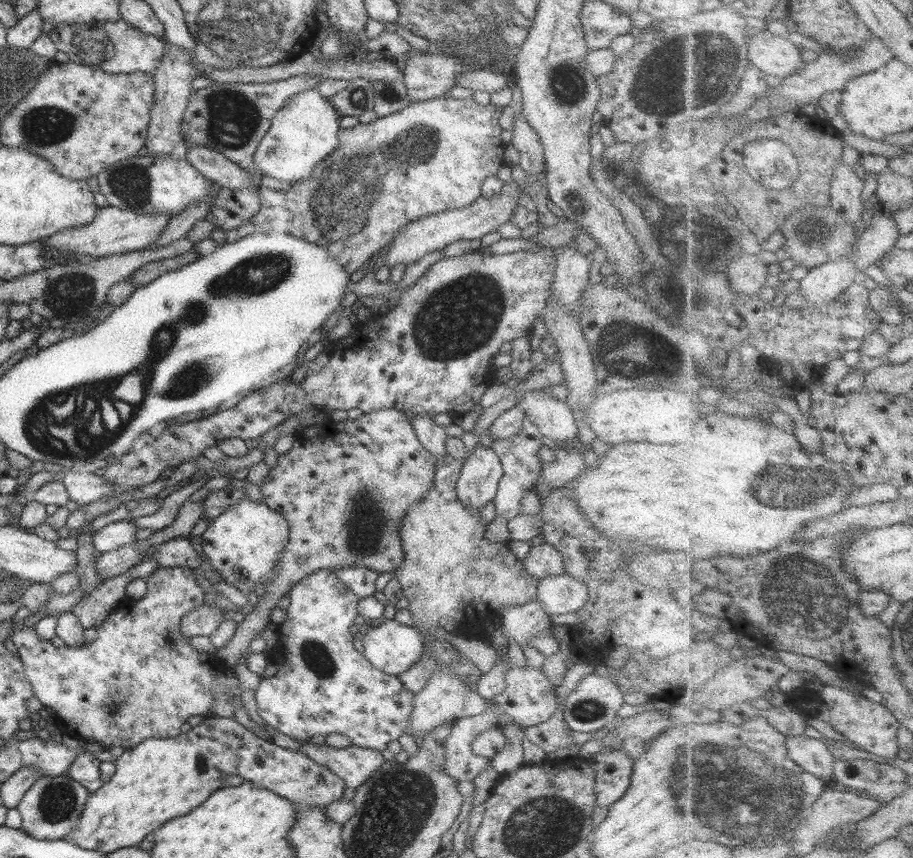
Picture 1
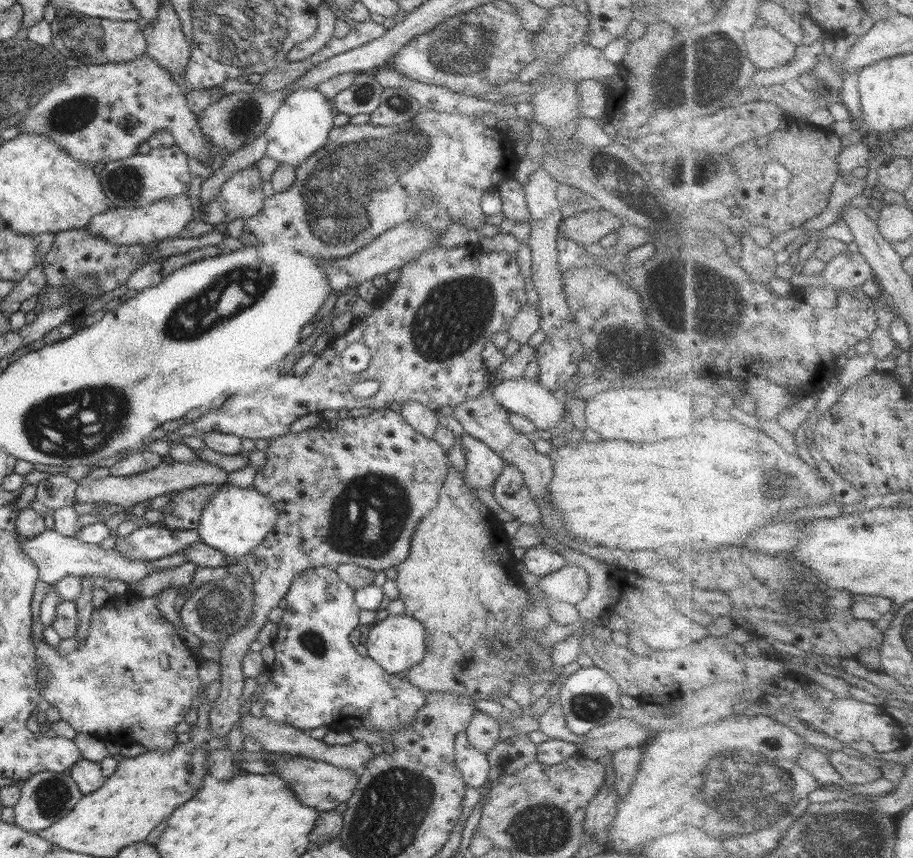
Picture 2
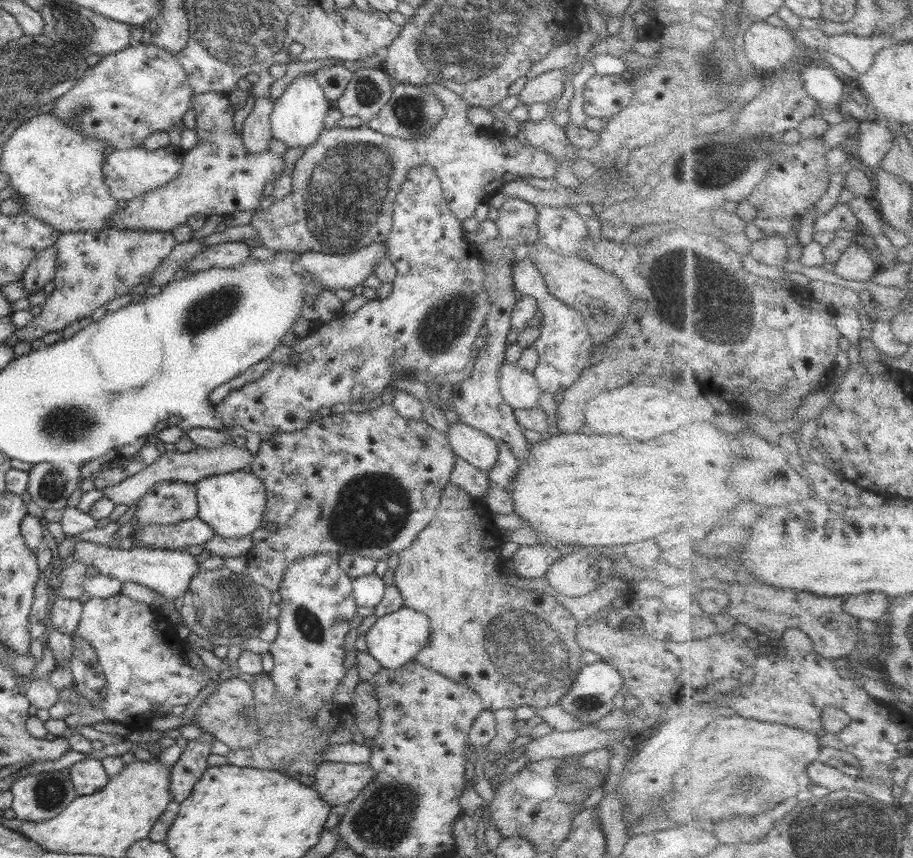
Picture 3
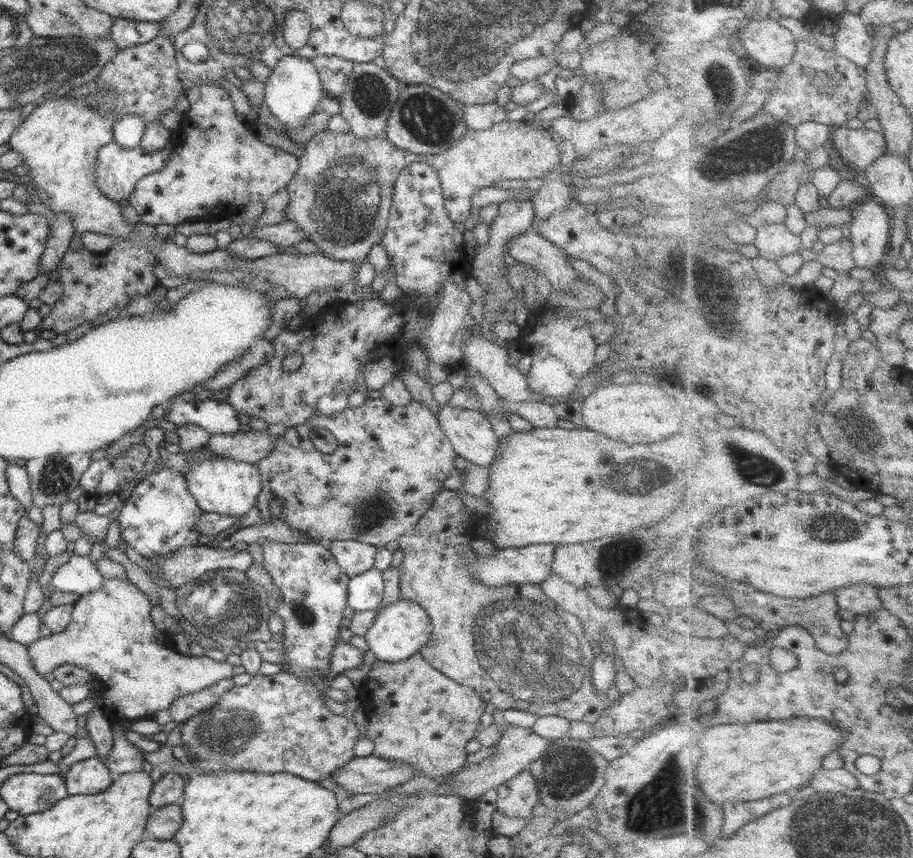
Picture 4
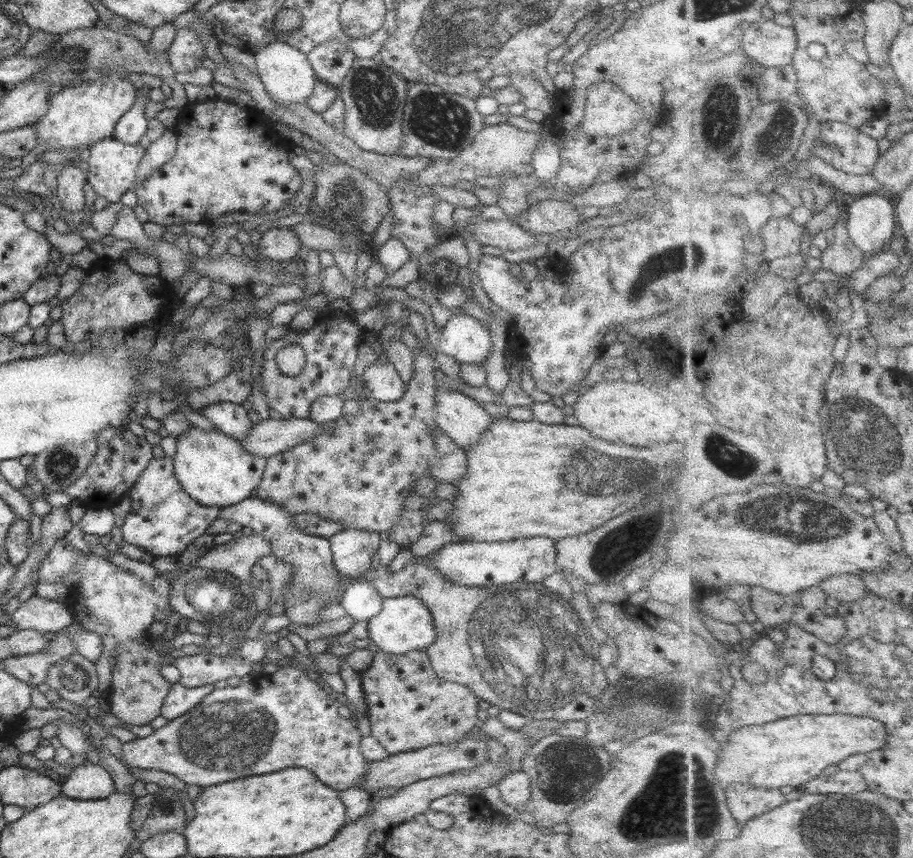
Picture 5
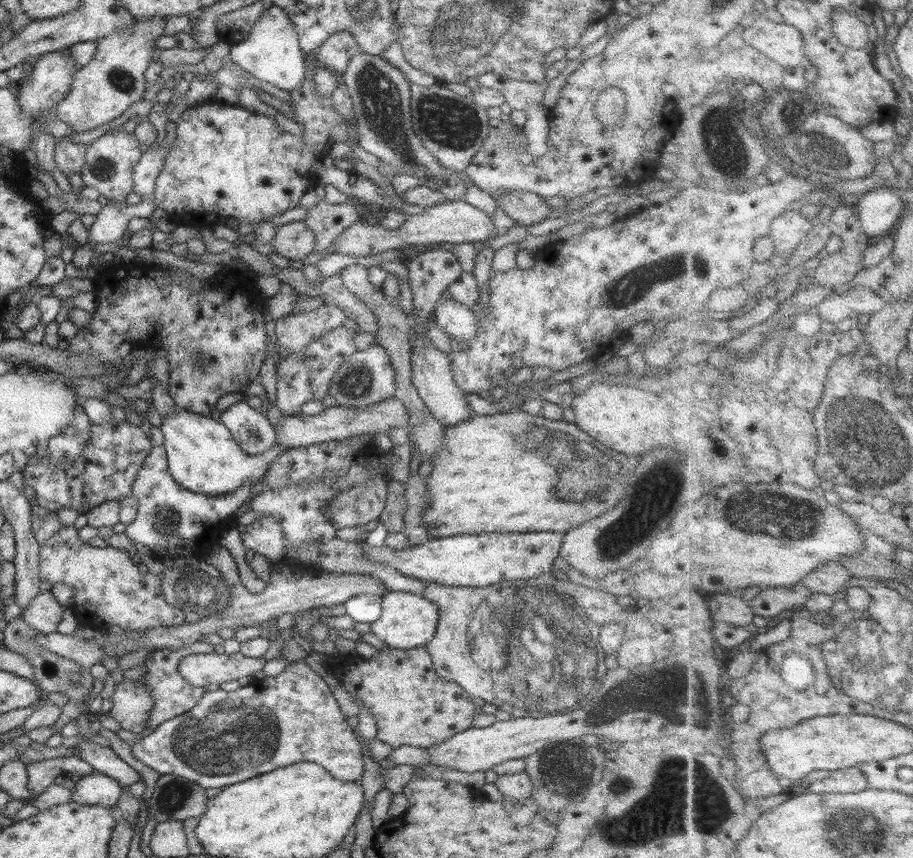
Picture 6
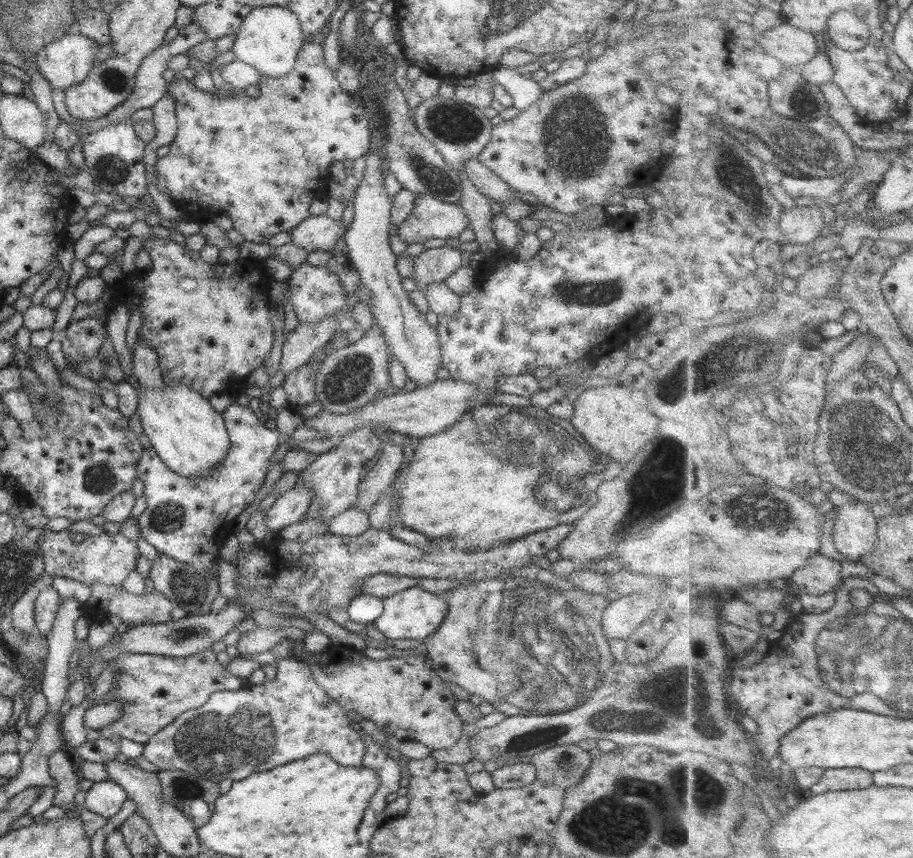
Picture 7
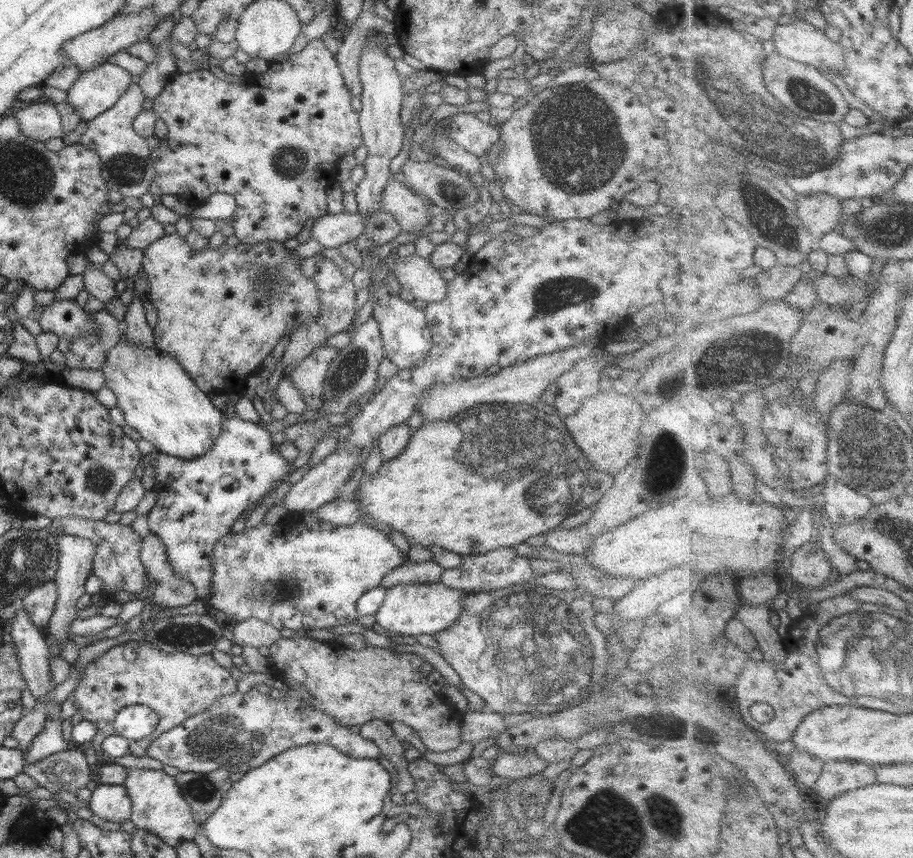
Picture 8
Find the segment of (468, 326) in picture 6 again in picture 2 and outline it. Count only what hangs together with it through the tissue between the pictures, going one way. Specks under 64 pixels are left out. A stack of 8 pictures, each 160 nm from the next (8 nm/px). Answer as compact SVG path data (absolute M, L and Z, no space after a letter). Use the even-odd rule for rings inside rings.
M522 377L521 379L503 380L493 390L493 395L496 400L509 412L514 412L525 416L531 420L539 429L550 431L554 428L559 432L564 428L564 400L554 397L553 391L547 389L540 382L534 382L528 378Z

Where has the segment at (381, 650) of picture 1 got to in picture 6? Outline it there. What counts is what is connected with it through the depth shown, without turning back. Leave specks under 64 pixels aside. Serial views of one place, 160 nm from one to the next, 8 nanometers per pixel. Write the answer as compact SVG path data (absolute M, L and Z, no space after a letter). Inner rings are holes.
M387 591L382 597L382 614L371 624L371 631L377 638L385 642L388 647L398 650L426 647L427 642L436 634L439 623L438 605L422 595L409 592Z

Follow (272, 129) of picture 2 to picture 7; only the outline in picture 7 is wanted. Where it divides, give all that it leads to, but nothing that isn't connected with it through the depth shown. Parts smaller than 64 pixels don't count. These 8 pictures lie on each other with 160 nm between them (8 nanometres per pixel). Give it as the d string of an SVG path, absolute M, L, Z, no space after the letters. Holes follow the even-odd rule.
M270 5L253 8L244 18L235 34L233 52L238 60L251 64L262 75L281 77L288 74L295 65L298 51L303 45L300 19L289 8Z

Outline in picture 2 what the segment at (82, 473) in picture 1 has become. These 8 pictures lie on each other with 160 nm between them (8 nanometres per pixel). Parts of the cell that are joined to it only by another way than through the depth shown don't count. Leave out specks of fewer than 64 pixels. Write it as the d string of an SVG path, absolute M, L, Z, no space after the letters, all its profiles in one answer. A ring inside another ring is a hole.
M201 459L192 462L174 462L173 464L161 463L153 469L139 472L130 476L112 476L94 480L90 475L84 474L82 481L77 480L78 485L75 492L75 500L80 503L105 503L117 504L121 506L125 512L129 512L132 507L140 502L151 501L156 496L162 496L167 492L183 491L200 485L223 485L228 483L229 472L221 466L208 464Z

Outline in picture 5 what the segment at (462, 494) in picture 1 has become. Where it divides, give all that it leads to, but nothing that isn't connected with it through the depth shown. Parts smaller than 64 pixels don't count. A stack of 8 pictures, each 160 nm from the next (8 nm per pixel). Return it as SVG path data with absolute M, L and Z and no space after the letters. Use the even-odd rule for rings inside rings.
M436 380L435 389L437 426L466 450L483 435L492 418L472 397L443 385L442 381Z

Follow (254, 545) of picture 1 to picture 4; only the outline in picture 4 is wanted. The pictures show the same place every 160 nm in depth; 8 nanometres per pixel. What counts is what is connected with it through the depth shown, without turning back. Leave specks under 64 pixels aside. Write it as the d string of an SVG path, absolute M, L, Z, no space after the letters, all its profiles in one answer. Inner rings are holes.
M198 447L190 453L194 460L184 474L188 492L196 499L204 513L244 517L257 502L257 496L262 488L262 477L258 466L248 462L226 460L220 456L210 456L204 451L204 447Z

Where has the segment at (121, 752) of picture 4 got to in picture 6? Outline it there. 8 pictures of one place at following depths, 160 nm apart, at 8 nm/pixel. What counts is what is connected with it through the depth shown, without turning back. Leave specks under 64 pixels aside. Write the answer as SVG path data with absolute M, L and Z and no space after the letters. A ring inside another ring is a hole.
M302 660L290 663L278 676L254 679L250 685L234 692L211 688L196 707L160 724L152 734L134 743L131 751L161 775L175 774L207 790L226 788L296 762L313 762L342 782L360 783L365 761L361 748L326 682Z

